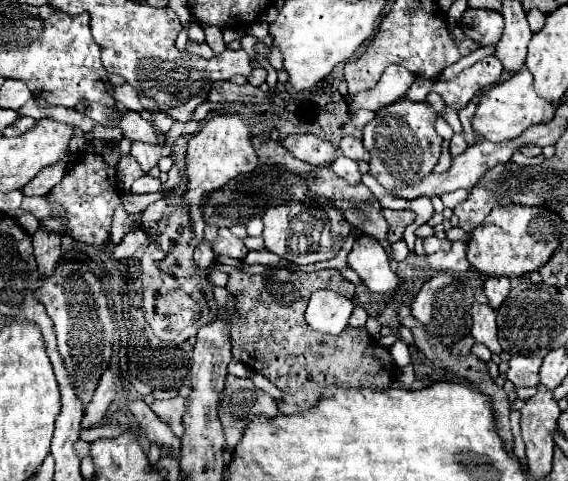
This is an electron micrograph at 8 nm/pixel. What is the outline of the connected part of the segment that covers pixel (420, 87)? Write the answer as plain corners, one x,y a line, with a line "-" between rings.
416,79
416,81
412,83
412,87
408,89
408,93
406,93
406,97
404,97
404,99
408,99
408,101
414,101
414,103
418,103
418,101
424,101
424,99
426,99
426,95
432,91
432,87
434,87
434,81

